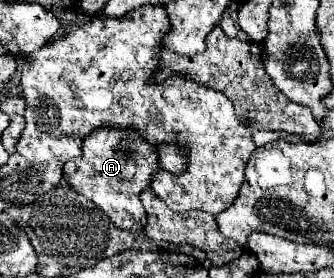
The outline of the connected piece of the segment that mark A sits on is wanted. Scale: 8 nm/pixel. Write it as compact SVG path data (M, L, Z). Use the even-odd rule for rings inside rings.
M103 127L95 129L95 133L89 133L83 139L81 151L81 157L77 157L75 161L67 161L63 167L63 175L69 185L77 193L83 193L87 199L91 199L103 213L111 217L117 227L133 233L143 231L143 225L147 221L139 195L141 191L151 187L151 179L157 173L159 155L155 147L143 141L143 137L135 133L135 129Z

